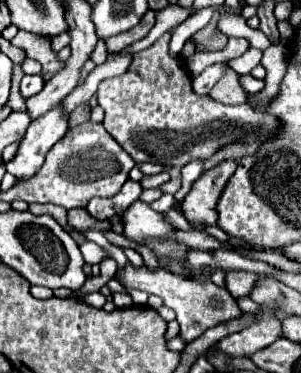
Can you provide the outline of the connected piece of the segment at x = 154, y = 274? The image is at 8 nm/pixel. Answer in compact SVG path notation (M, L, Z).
M130 262L124 266L124 268L118 268L118 274L116 278L130 286L130 288L136 288L136 290L144 290L148 294L156 294L164 300L164 304L168 308L172 308L176 312L176 320L180 322L180 338L184 342L190 342L194 338L198 338L204 330L216 326L218 322L224 322L224 320L230 320L230 318L238 318L242 312L240 308L236 306L236 300L230 296L228 290L208 282L208 284L200 284L198 280L186 280L182 276L176 276L172 272L166 272L162 268L158 270L150 270L148 266L132 266Z

